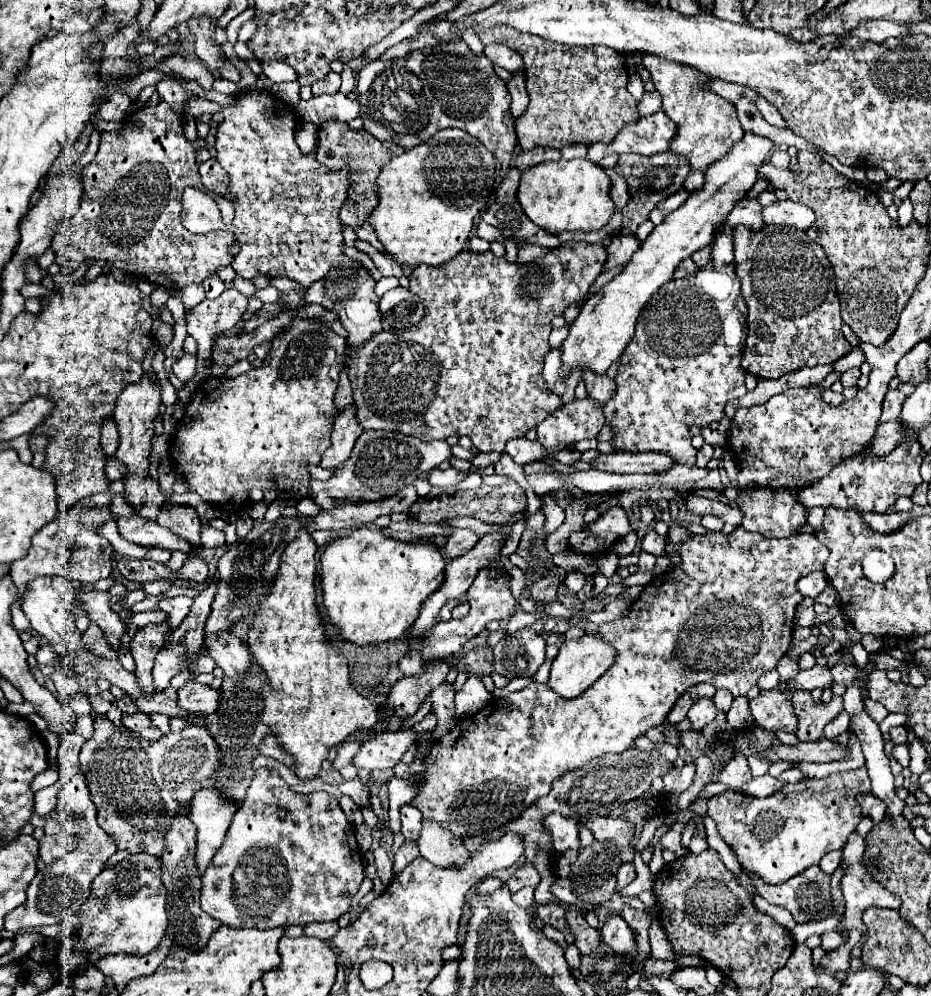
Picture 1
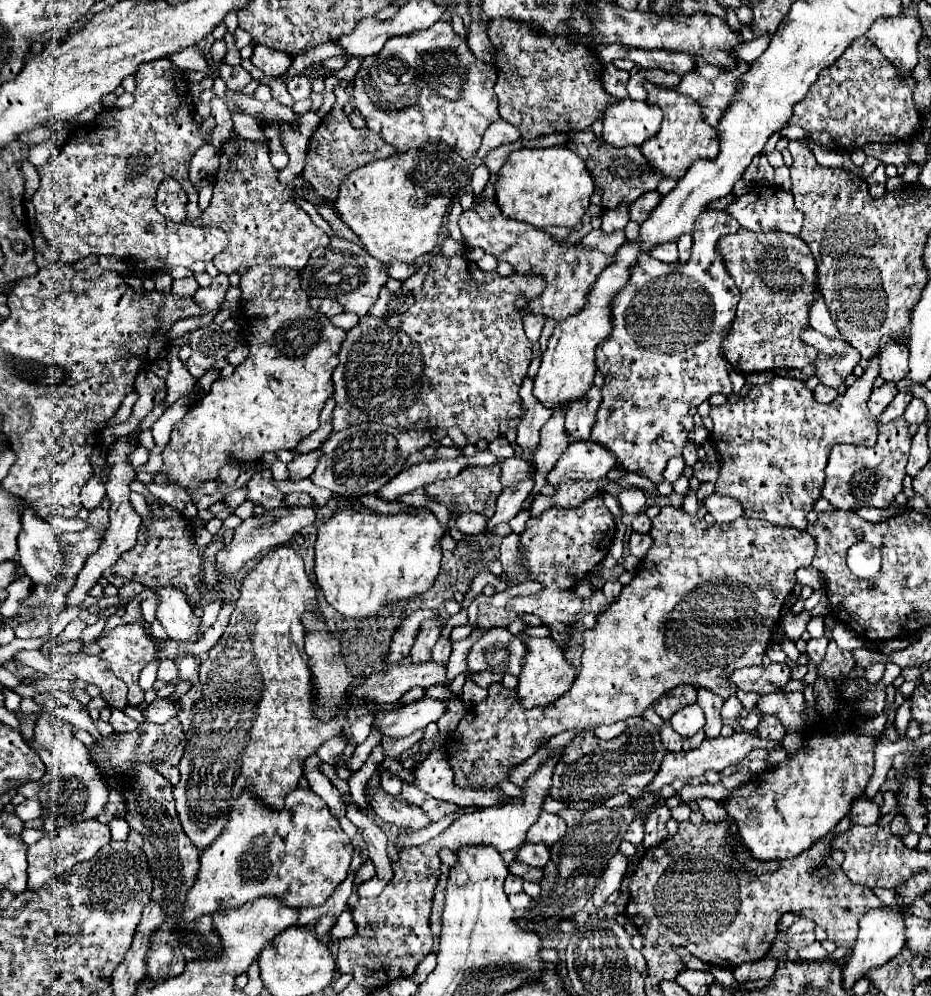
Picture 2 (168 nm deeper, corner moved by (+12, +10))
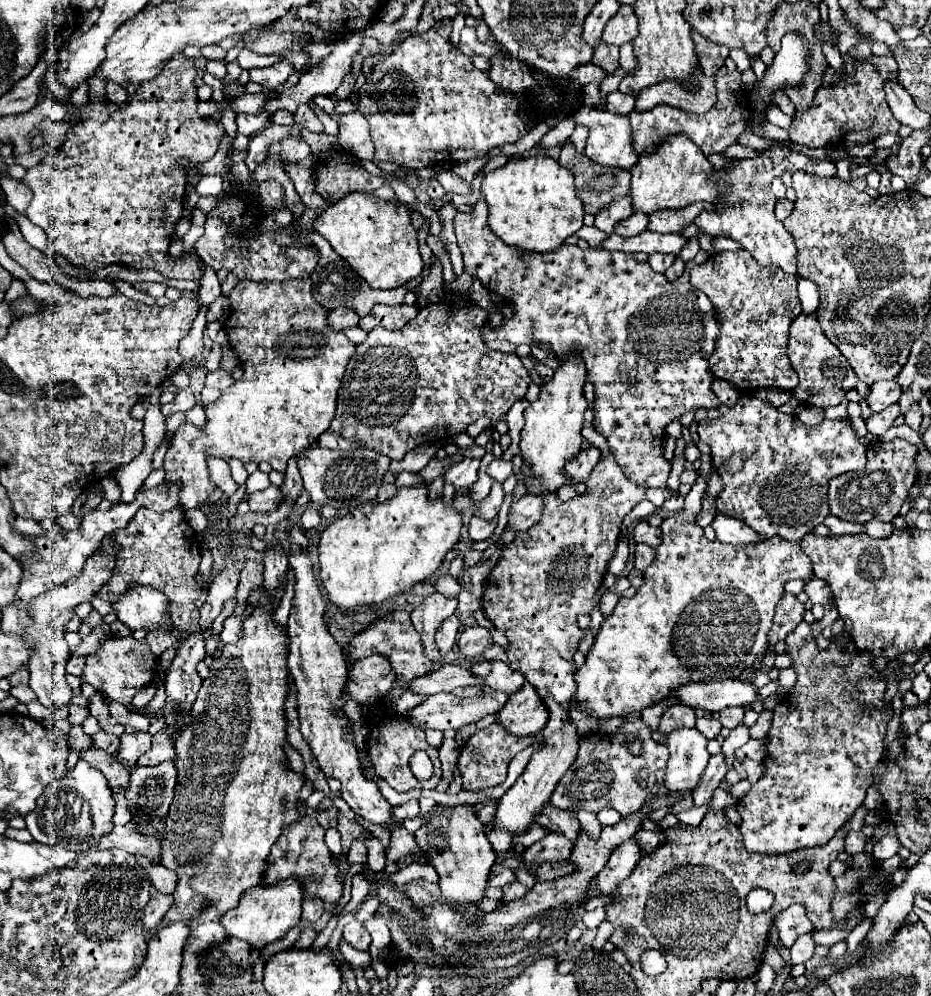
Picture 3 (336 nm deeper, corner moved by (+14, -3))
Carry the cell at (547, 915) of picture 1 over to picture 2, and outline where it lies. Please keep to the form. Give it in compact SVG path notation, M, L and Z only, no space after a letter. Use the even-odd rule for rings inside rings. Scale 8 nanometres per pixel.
M525 892L509 894L507 900L509 900L509 904L513 906L513 910L517 910L517 912L523 912L523 910L527 910L527 908L531 906L531 896L527 896Z

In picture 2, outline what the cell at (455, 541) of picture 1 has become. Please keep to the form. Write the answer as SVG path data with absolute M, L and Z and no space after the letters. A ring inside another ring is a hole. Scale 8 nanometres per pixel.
M475 512L459 514L459 518L457 518L457 528L459 528L459 532L463 532L465 536L481 534L481 532L487 530L487 518L485 518L483 514L475 514Z

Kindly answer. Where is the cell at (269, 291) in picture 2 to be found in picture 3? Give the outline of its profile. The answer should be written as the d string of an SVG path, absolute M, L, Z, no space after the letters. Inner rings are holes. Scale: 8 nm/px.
M287 279L287 281L239 281L235 285L235 289L229 293L229 299L231 299L231 315L229 319L223 323L225 331L227 331L227 337L229 337L229 343L235 351L235 355L239 357L239 367L243 369L243 377L239 381L235 381L229 389L225 389L221 393L221 397L207 405L205 411L207 411L207 421L203 427L195 427L191 423L185 423L181 425L173 439L171 439L171 447L167 449L165 453L165 485L171 485L171 483L181 483L181 489L179 489L179 505L183 509L199 509L199 507L205 507L207 501L209 501L209 495L213 493L215 489L215 483L211 481L209 477L209 469L207 469L207 457L235 457L239 459L241 463L269 463L275 471L285 471L287 467L287 461L297 455L303 447L311 445L313 441L317 441L317 437L331 425L331 419L335 417L335 403L337 403L337 391L339 391L339 385L341 385L341 377L345 373L345 365L349 363L353 351L355 351L355 343L351 343L343 333L337 333L333 329L329 329L327 325L327 309L323 305L319 305L313 295L311 295L311 281L309 279Z

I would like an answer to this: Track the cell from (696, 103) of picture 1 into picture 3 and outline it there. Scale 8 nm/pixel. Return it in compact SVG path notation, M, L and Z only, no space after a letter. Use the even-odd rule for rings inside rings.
M673 135L673 139L665 139L653 155L641 155L637 165L631 167L631 175L633 209L641 213L681 209L697 201L715 201L717 197L717 183L713 179L715 169L687 135Z

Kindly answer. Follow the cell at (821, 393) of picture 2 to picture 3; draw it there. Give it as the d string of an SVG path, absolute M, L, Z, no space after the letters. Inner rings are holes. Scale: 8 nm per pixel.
M805 407L803 411L799 411L797 417L805 425L819 425L825 419L825 411L823 409L815 409L815 407Z

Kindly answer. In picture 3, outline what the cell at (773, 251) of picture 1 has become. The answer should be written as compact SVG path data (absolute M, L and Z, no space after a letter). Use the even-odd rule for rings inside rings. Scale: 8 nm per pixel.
M745 249L723 251L709 257L705 263L691 269L691 283L703 291L717 309L721 321L721 333L715 343L715 351L709 357L709 365L715 377L729 381L739 391L755 391L759 387L777 387L777 389L795 389L797 373L793 371L787 359L787 337L789 323L801 313L801 301L797 295L799 275L785 275L779 267L761 267Z

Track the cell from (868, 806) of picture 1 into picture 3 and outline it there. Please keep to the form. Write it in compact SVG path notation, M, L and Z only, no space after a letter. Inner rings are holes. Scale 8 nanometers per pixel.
M849 831L847 833L847 839L845 839L845 851L855 855L855 853L861 853L863 847L867 843L867 837L861 833L861 831Z

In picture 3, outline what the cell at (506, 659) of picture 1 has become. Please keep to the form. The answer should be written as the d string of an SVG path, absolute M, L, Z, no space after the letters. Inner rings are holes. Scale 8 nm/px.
M473 661L471 667L473 675L479 679L485 679L485 687L493 691L505 691L515 693L517 689L523 687L525 677L519 671L513 671L505 661Z

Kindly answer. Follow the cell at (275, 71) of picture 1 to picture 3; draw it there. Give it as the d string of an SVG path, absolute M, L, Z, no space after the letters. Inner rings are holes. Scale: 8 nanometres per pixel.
M281 61L281 63L255 70L259 71L249 71L250 80L267 87L267 89L275 89L275 87L283 85L289 79L289 75L293 73L291 63L287 63L287 61Z

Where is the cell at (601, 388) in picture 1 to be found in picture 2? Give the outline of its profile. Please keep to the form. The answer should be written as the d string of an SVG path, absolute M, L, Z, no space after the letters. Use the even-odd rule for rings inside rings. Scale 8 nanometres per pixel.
M593 386L587 392L587 398L583 398L583 402L575 402L575 406L567 410L567 416L565 416L567 434L573 436L575 440L589 440L591 430L595 426L595 414L599 404L601 404L601 390Z

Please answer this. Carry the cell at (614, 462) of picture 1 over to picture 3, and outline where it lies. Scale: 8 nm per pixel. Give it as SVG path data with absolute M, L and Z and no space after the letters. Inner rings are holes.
M525 495L519 501L515 501L509 511L507 527L515 531L527 531L529 527L533 527L537 519L541 519L543 499L545 495Z

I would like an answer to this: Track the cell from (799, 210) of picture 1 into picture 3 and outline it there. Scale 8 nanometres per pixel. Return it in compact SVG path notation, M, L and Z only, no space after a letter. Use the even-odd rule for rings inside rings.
M771 147L755 159L735 161L733 167L721 173L715 173L715 179L725 177L731 189L727 197L719 199L717 211L711 211L711 213L703 211L695 219L695 225L701 227L711 237L731 237L739 241L743 249L747 249L757 259L759 265L777 265L785 273L795 273L797 247L789 231L783 227L783 223L773 213L775 195L771 193L770 185L775 177L781 177L785 171L797 171L797 169L803 169L807 173L825 175L825 177L831 177L837 173L837 167L833 161L817 161L803 153L789 151L787 147Z

